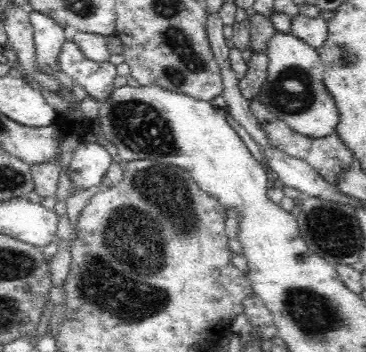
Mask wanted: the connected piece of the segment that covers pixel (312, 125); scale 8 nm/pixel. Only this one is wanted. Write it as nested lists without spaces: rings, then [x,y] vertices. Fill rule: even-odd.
[[[276,31],[269,41],[267,56],[268,75],[260,91],[260,102],[298,134],[315,139],[335,134],[338,109],[324,84],[325,66],[318,51],[295,35]]]

